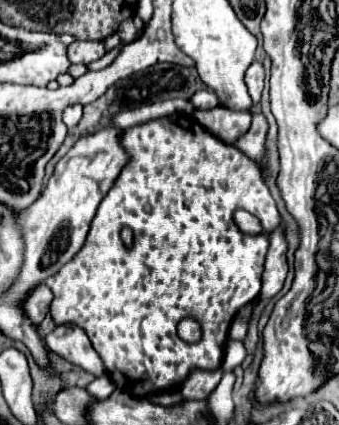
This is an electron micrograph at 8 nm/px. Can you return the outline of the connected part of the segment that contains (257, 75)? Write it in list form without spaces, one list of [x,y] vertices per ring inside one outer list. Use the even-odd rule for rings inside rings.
[[[254,61],[248,71],[246,71],[246,85],[248,85],[248,93],[252,97],[254,103],[260,103],[260,95],[264,89],[264,69],[258,61]]]

